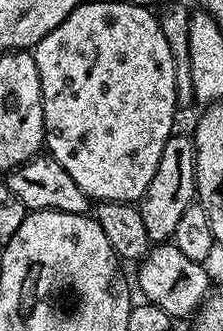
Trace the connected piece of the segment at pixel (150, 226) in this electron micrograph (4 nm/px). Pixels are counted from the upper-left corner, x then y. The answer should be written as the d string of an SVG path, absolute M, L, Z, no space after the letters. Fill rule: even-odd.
M174 134L169 137L167 146L163 146L155 178L151 178L151 186L147 186L139 201L139 209L150 241L172 241L176 224L179 223L181 215L187 211L187 206L194 204L196 195L197 171L192 135Z

